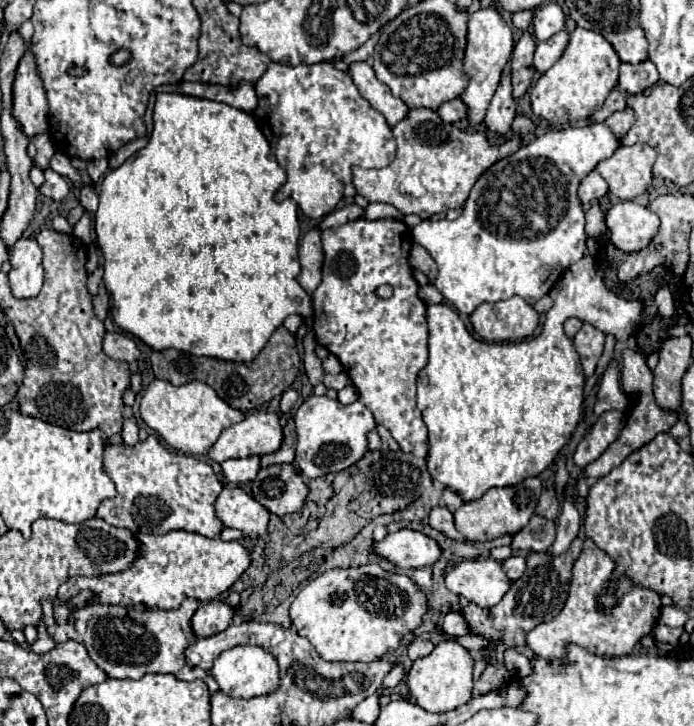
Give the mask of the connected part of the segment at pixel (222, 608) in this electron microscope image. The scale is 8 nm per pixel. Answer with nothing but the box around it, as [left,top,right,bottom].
[192,599,236,637]

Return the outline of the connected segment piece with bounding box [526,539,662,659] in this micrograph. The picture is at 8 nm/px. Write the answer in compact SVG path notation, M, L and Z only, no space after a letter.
M586 539L584 549L580 557L574 563L572 569L572 583L570 583L570 595L564 605L564 609L552 619L542 625L536 625L528 635L526 643L528 647L538 655L546 659L562 659L564 657L564 647L566 643L576 643L586 647L594 655L602 657L620 657L620 655L630 655L634 645L652 633L652 627L656 625L660 617L660 595L650 589L642 587L632 587L628 581L618 583L620 593L620 603L610 611L610 613L600 613L596 609L596 597L600 589L604 587L604 581L610 579L614 569L614 561L594 545L594 541Z

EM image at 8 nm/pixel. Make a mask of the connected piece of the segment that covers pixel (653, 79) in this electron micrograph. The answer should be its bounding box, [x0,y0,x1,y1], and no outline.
[618,59,658,95]

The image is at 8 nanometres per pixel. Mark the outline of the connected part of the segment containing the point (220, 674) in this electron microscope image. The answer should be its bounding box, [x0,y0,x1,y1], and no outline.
[210,645,280,699]

